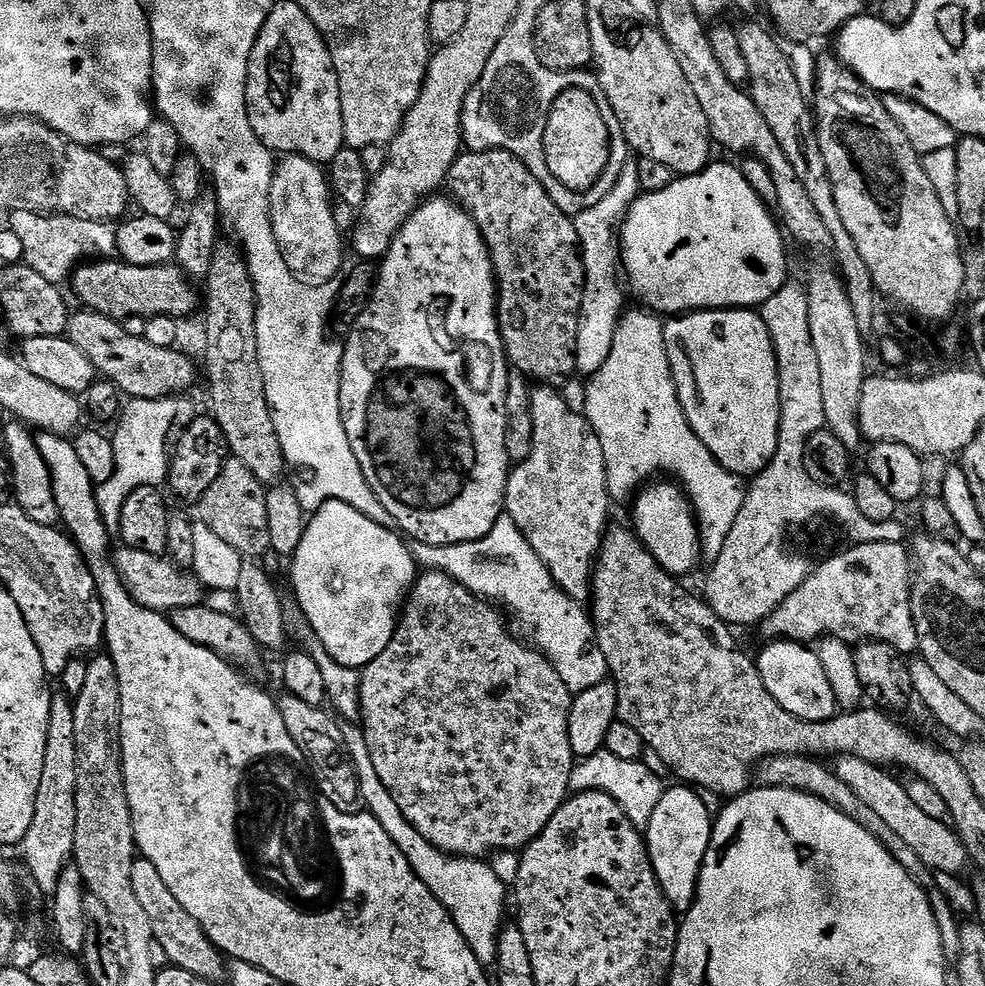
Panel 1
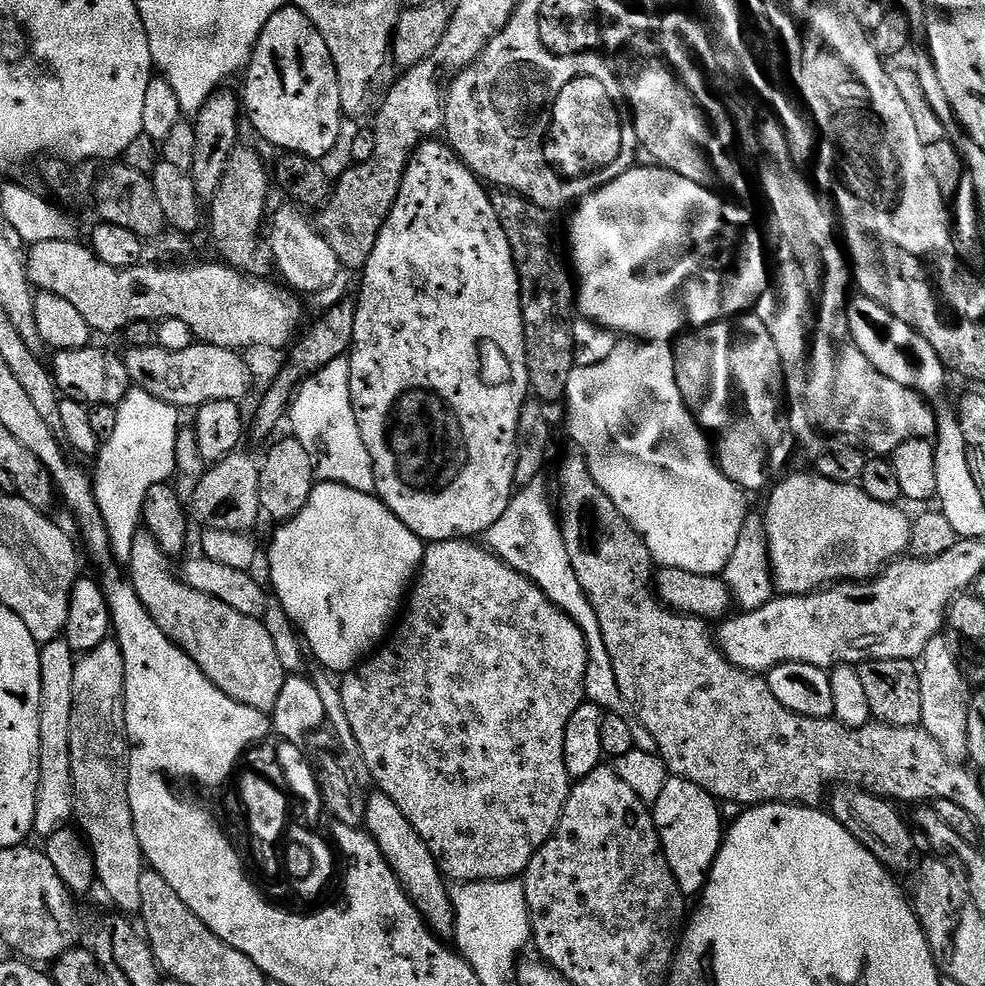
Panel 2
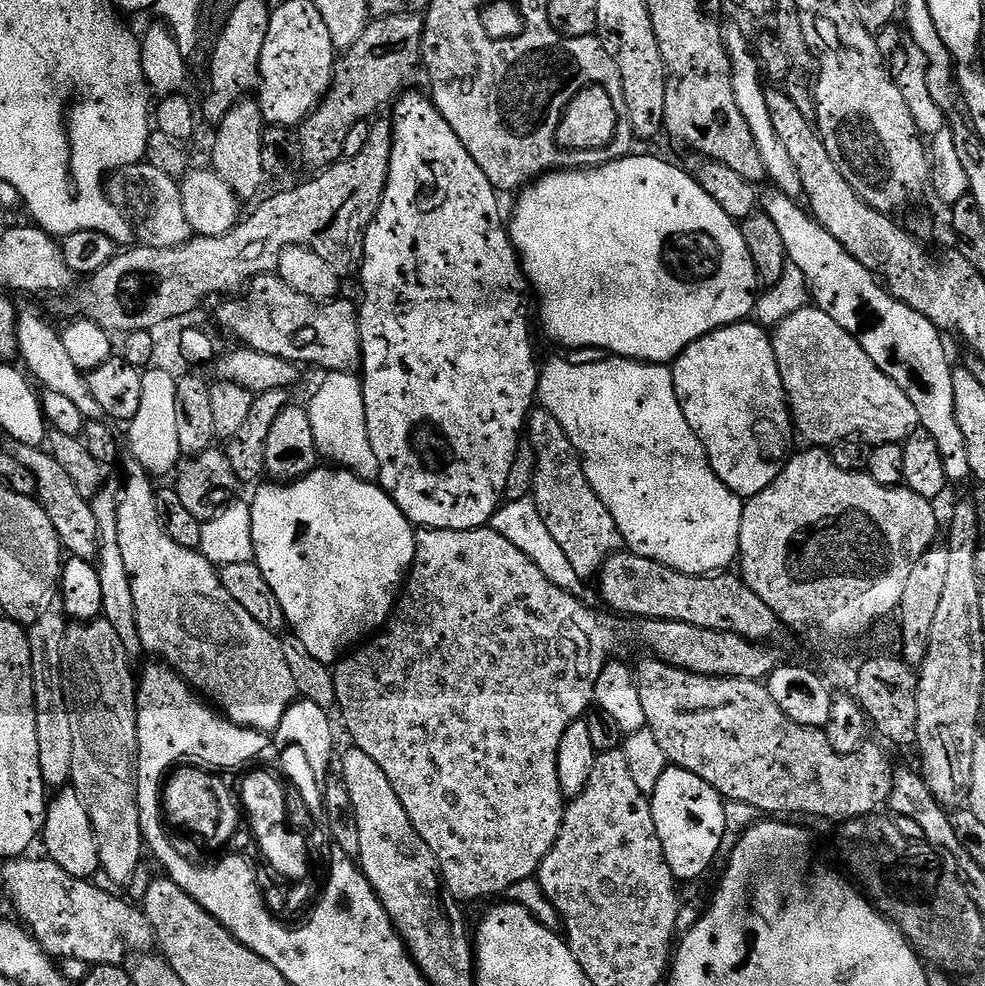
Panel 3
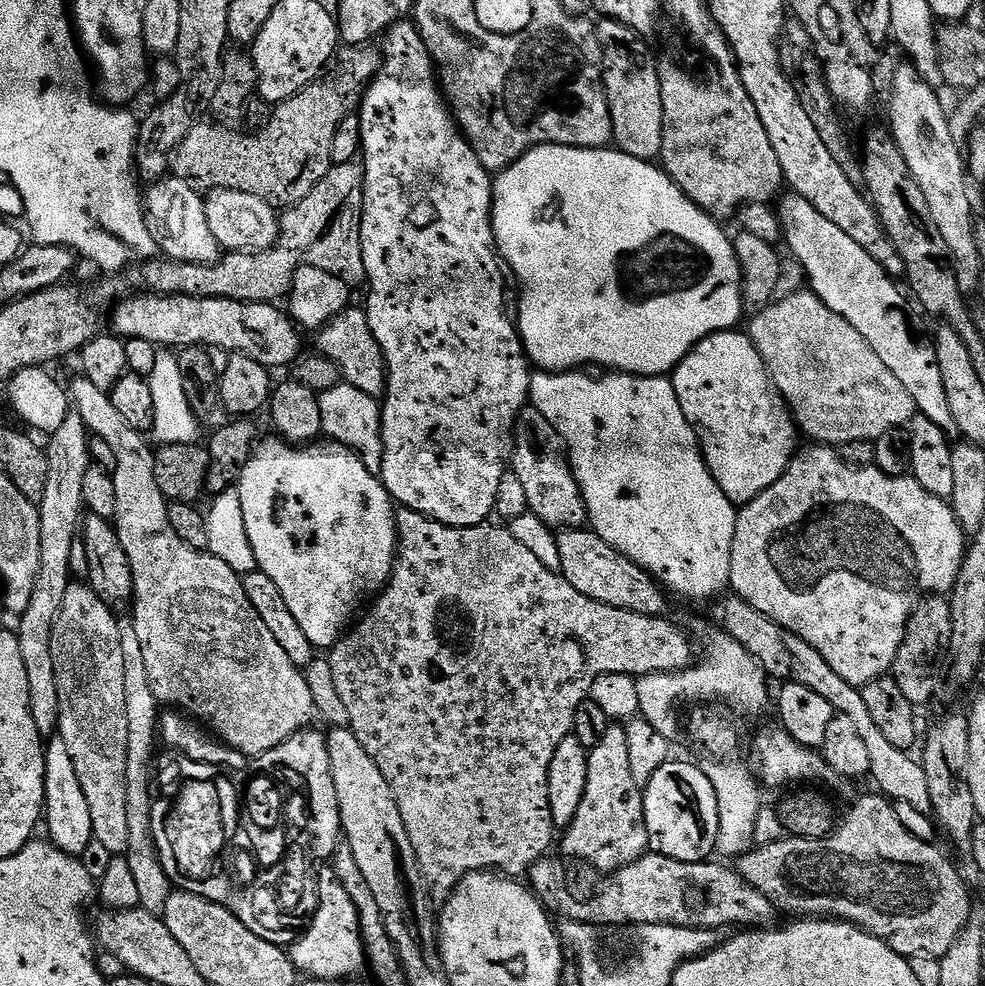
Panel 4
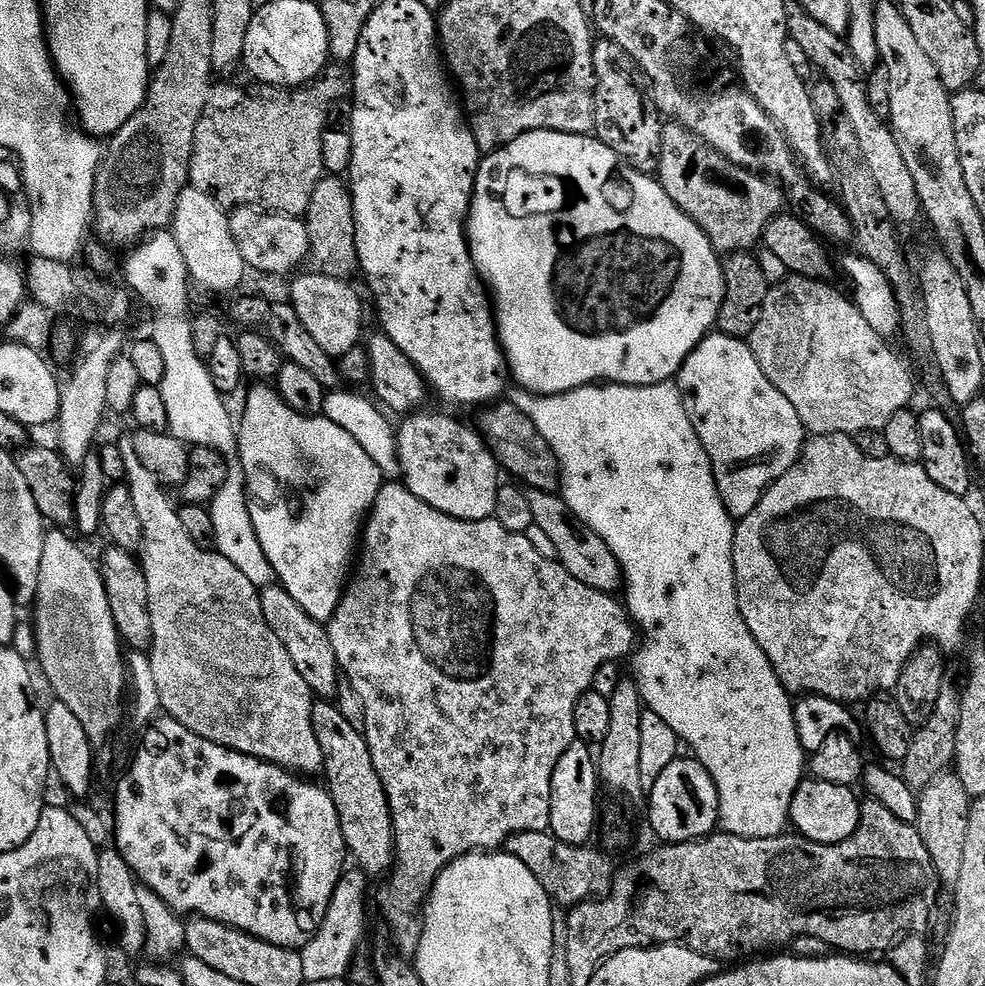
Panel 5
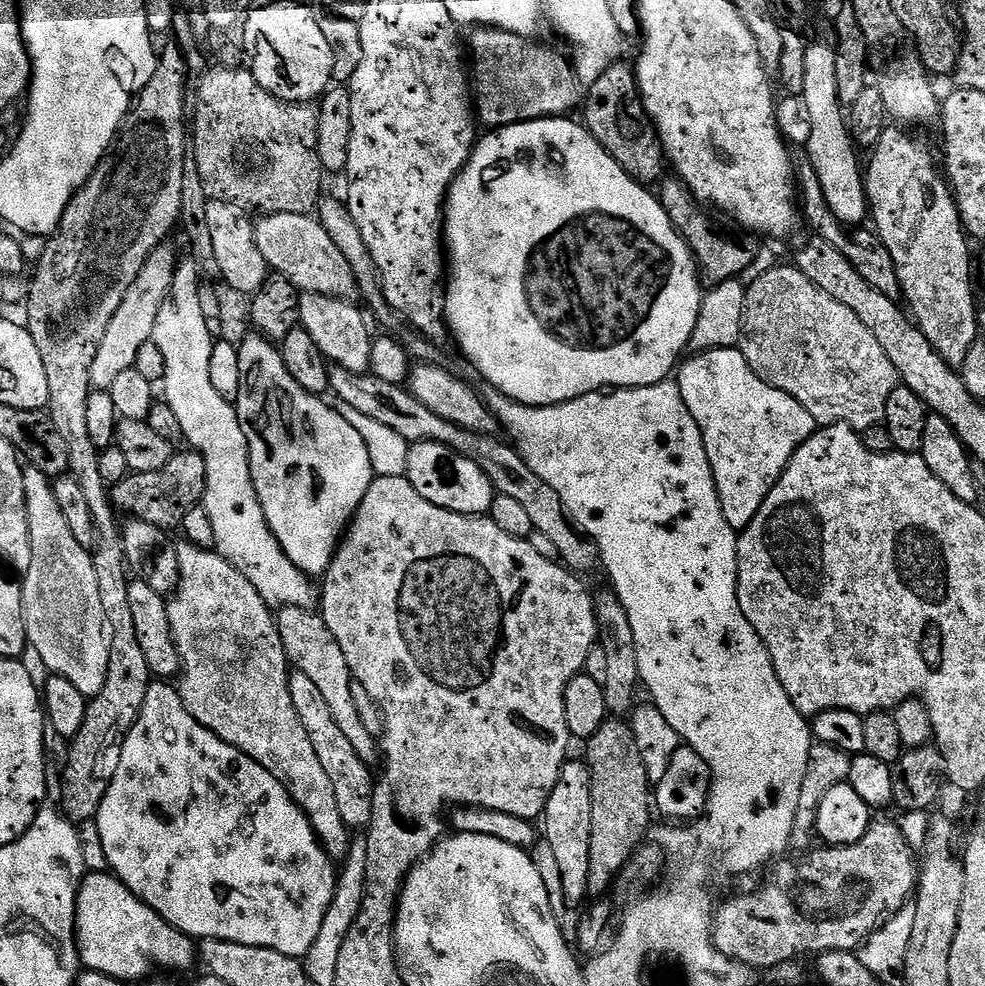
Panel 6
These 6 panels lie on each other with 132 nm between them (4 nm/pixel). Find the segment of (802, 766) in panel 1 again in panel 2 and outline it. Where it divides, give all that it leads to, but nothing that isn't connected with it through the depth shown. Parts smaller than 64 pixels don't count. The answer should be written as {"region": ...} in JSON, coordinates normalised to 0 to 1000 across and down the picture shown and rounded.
{"region":[[[853,797],[844,802],[841,809],[842,825],[873,856],[880,858],[897,879],[913,884],[924,878],[928,864],[928,852],[915,828],[898,808],[888,807],[867,797]]]}

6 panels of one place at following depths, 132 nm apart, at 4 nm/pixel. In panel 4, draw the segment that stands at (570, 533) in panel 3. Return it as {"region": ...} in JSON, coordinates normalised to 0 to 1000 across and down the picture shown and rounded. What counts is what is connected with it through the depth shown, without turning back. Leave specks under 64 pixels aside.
{"region":[[[533,412],[524,425],[524,436],[518,459],[519,478],[530,485],[530,498],[534,500],[536,518],[561,538],[591,535],[597,531],[595,509],[589,503],[589,494],[577,467],[577,453],[571,440],[558,432],[551,420]]]}

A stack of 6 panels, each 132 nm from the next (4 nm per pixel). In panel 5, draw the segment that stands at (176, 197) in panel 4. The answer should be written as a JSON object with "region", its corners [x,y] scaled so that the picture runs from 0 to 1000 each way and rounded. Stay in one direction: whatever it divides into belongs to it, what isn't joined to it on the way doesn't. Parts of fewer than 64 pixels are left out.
{"region":[[[194,189],[183,194],[175,215],[173,234],[177,245],[181,245],[194,287],[211,296],[236,296],[247,286],[250,277],[246,254],[242,254],[242,247],[234,237],[231,220],[232,216],[221,204]]]}

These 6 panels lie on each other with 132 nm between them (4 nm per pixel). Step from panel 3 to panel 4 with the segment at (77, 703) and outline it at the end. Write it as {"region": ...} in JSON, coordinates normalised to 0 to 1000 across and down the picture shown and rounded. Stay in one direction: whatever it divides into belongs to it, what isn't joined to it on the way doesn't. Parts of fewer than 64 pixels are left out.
{"region":[[[85,590],[70,591],[67,606],[63,606],[63,615],[59,627],[55,631],[51,663],[55,667],[55,688],[59,692],[59,712],[61,713],[61,732],[59,746],[65,751],[74,770],[76,784],[82,793],[83,804],[87,807],[91,829],[94,835],[95,852],[110,863],[110,866],[126,866],[129,862],[132,841],[128,832],[128,684],[124,684],[124,651],[122,650],[122,634],[119,626],[114,626],[115,618],[104,611],[104,606],[95,597]]]}

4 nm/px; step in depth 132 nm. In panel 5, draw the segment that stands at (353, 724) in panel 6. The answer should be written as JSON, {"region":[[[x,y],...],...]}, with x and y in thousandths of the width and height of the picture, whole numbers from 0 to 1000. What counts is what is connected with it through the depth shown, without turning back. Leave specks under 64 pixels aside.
{"region":[[[273,594],[264,600],[264,611],[266,613],[266,623],[282,643],[282,651],[290,655],[294,663],[294,671],[303,675],[303,684],[311,690],[317,697],[318,703],[325,708],[337,708],[342,705],[343,678],[339,667],[339,657],[335,655],[333,638],[326,630],[315,627],[305,615],[294,606],[294,602],[289,596],[283,594]]]}

